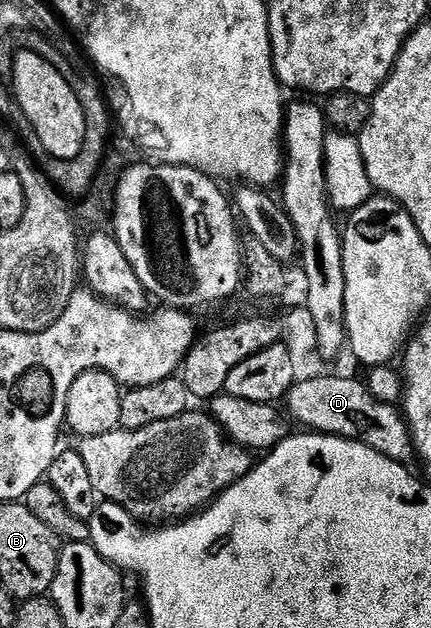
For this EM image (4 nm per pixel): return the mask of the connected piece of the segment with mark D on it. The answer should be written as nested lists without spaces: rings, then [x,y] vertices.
[[[321,375],[318,379],[305,379],[302,383],[300,380],[294,382],[293,388],[289,390],[288,403],[288,418],[294,424],[302,423],[305,426],[302,428],[310,432],[359,439],[376,452],[398,461],[406,458],[405,450],[410,450],[411,436],[404,414],[396,406],[376,401],[361,379]]]

